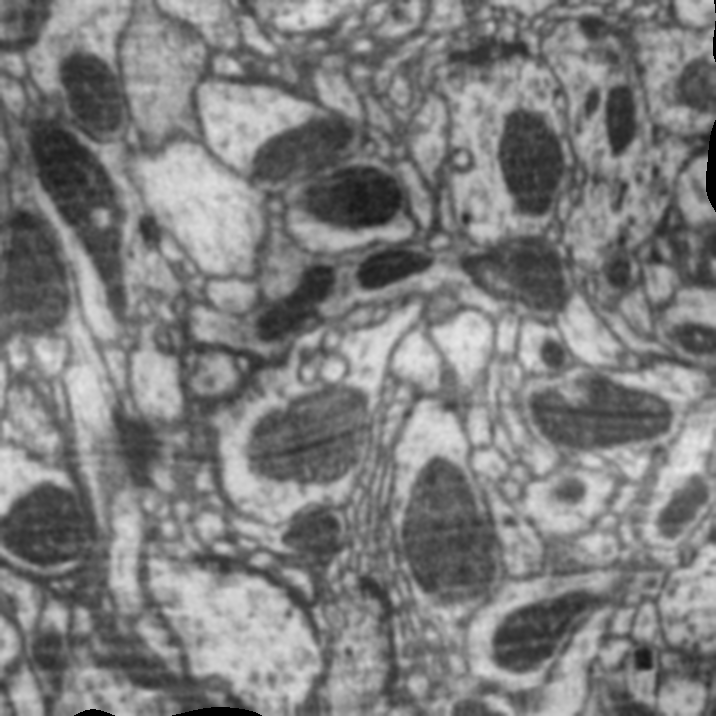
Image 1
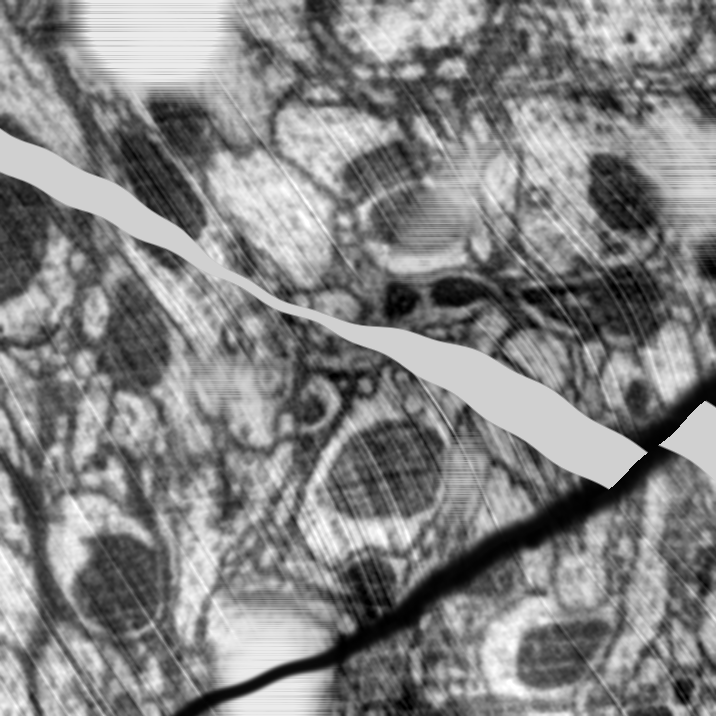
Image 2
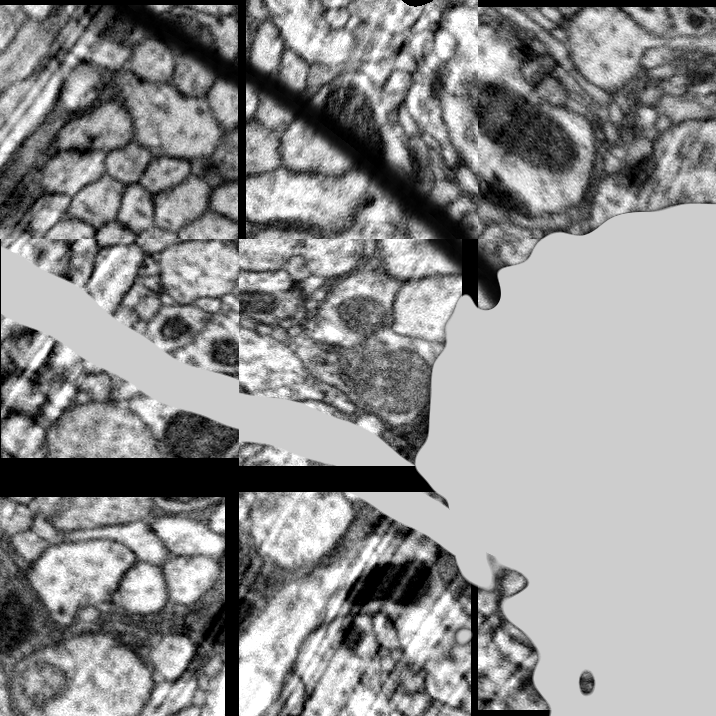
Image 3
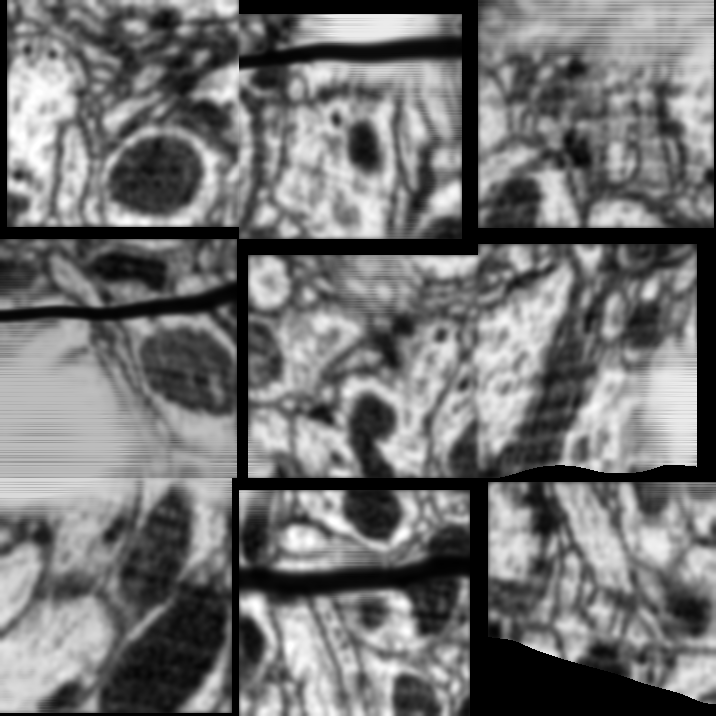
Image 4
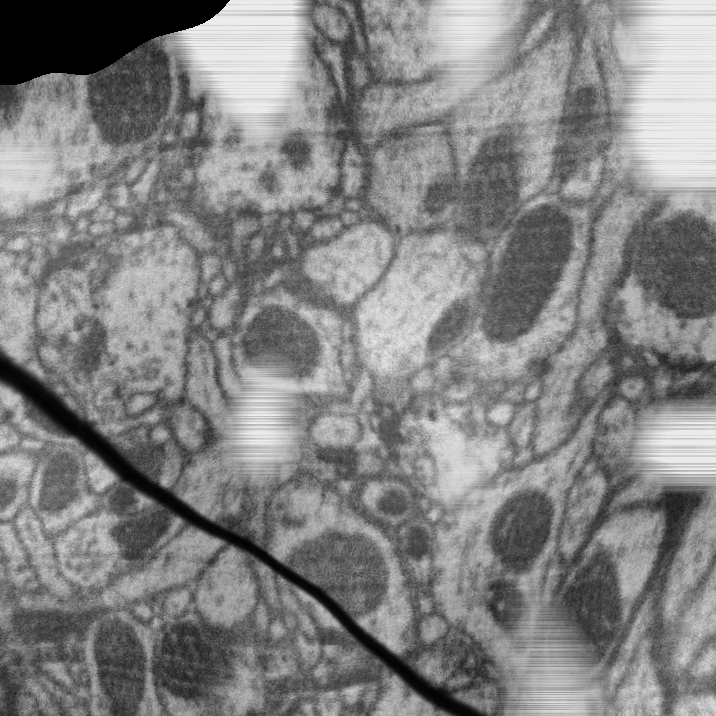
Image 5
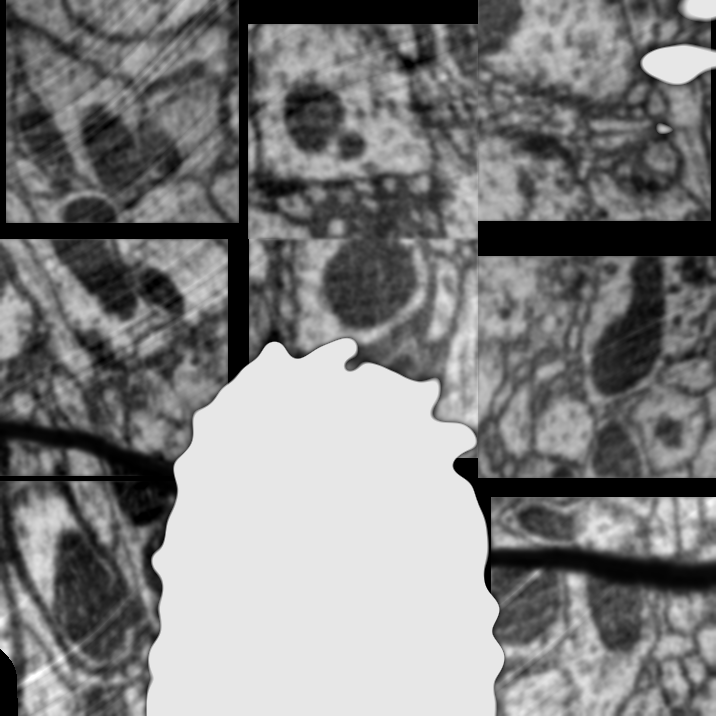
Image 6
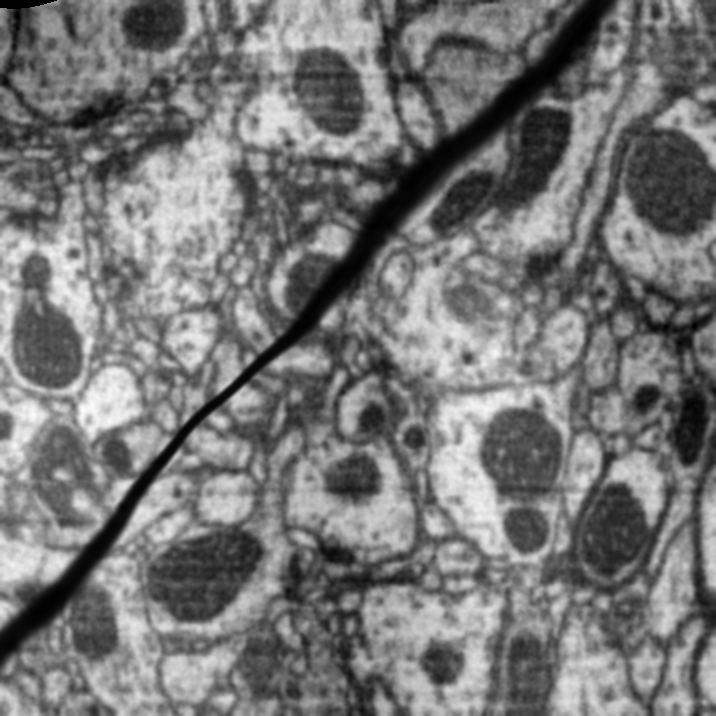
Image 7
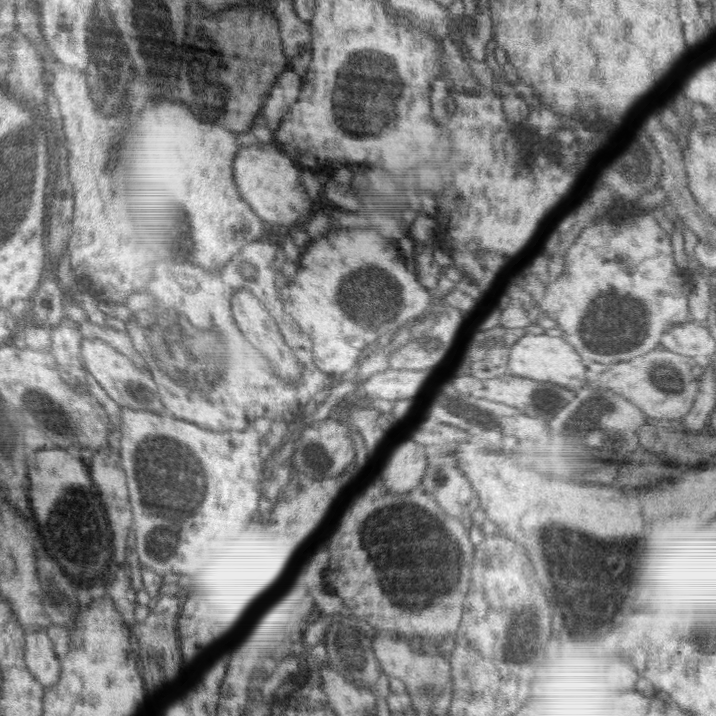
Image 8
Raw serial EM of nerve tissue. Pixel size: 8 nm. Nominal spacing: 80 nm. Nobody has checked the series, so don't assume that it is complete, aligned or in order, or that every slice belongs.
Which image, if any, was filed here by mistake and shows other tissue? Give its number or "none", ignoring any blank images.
3

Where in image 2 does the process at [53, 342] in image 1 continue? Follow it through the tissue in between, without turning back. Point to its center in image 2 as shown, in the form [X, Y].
[130, 430]

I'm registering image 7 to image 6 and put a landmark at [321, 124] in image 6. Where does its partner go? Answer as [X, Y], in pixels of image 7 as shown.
[323, 99]

